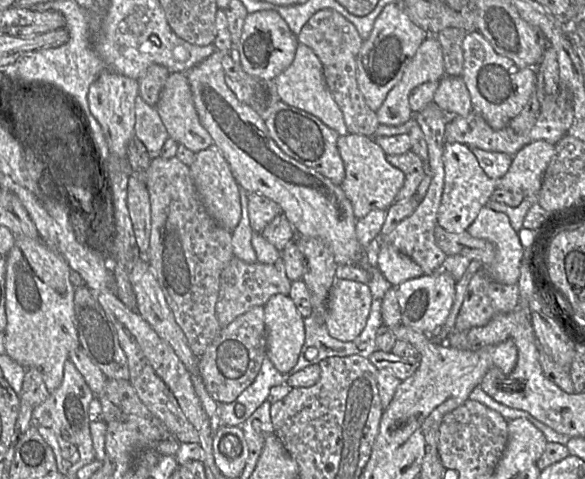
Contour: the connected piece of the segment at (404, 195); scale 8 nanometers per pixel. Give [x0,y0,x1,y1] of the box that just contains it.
[387,150,424,202]

